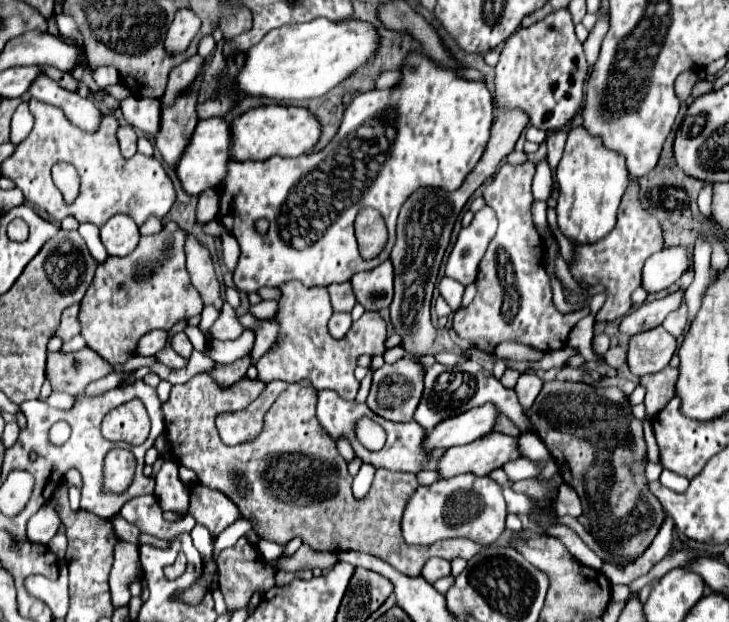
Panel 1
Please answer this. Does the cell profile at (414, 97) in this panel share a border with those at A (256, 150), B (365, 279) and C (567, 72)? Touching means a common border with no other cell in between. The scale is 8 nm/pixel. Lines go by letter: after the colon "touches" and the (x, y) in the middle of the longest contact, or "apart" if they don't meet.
A: touches (271, 157)
B: touches (368, 269)
C: touches (492, 108)

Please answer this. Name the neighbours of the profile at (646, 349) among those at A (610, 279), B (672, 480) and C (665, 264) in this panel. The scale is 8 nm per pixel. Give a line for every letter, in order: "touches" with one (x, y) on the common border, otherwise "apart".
A: apart
B: apart
C: apart

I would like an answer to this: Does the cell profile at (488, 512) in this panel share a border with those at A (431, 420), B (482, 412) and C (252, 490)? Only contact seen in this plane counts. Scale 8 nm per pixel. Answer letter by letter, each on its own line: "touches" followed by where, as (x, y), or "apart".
A: apart
B: apart
C: touches (437, 540)

